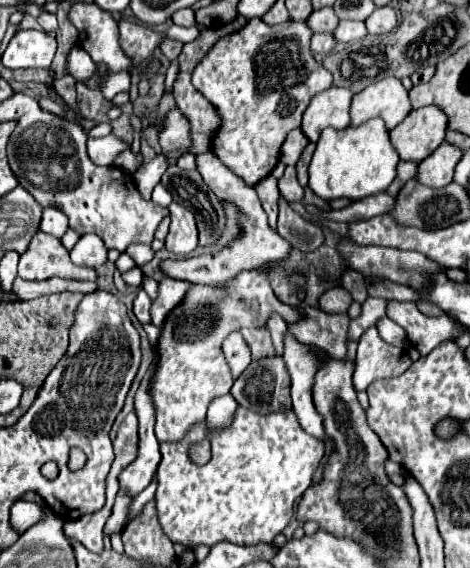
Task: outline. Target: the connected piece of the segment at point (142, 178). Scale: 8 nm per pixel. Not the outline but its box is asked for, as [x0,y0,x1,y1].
[134,154,166,200]

